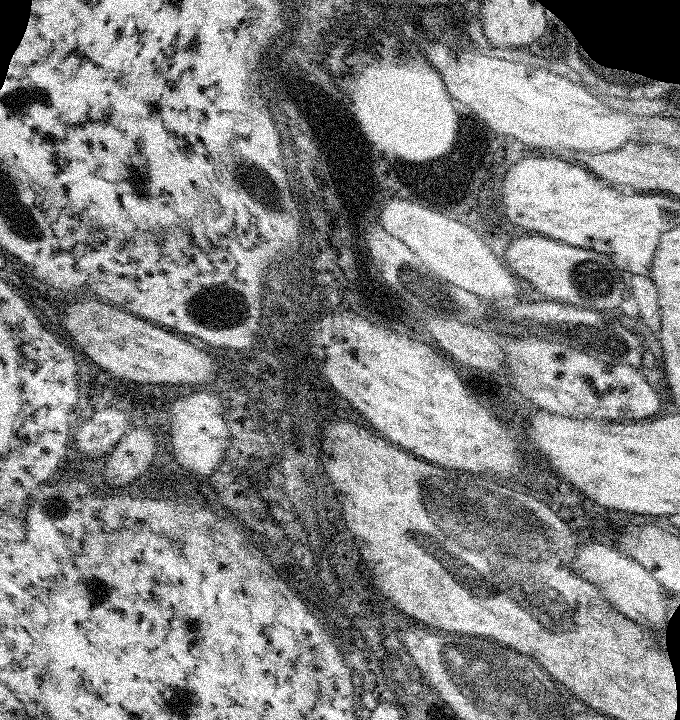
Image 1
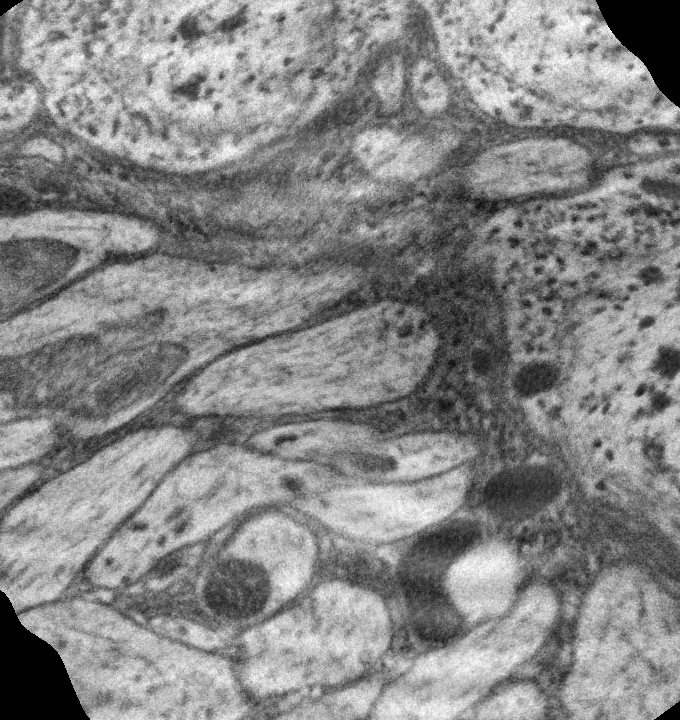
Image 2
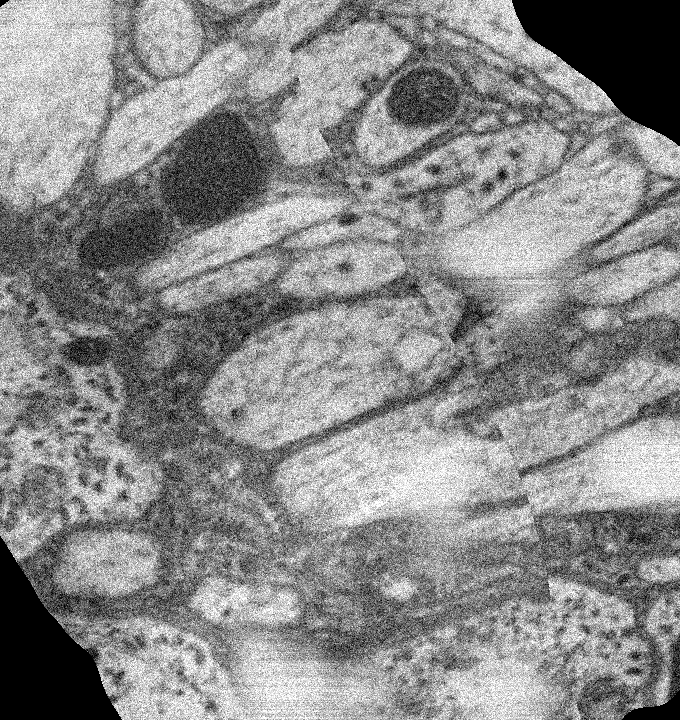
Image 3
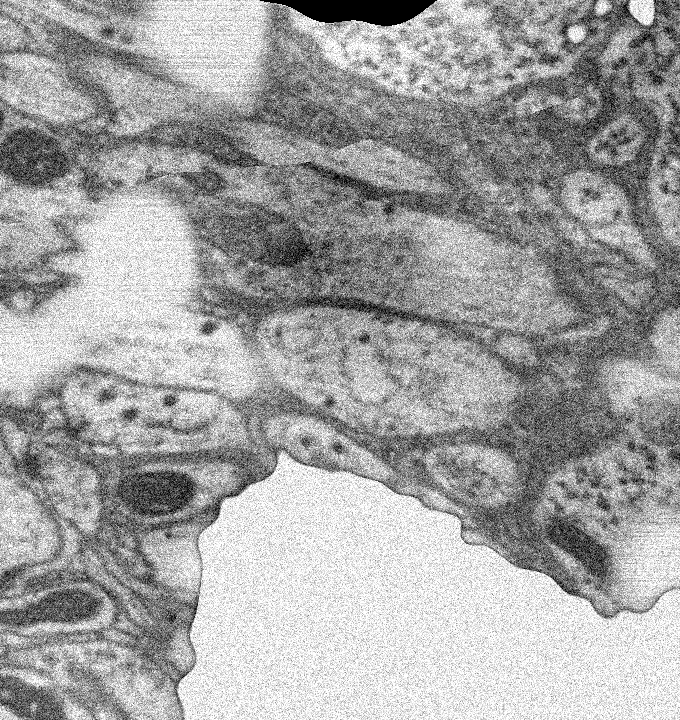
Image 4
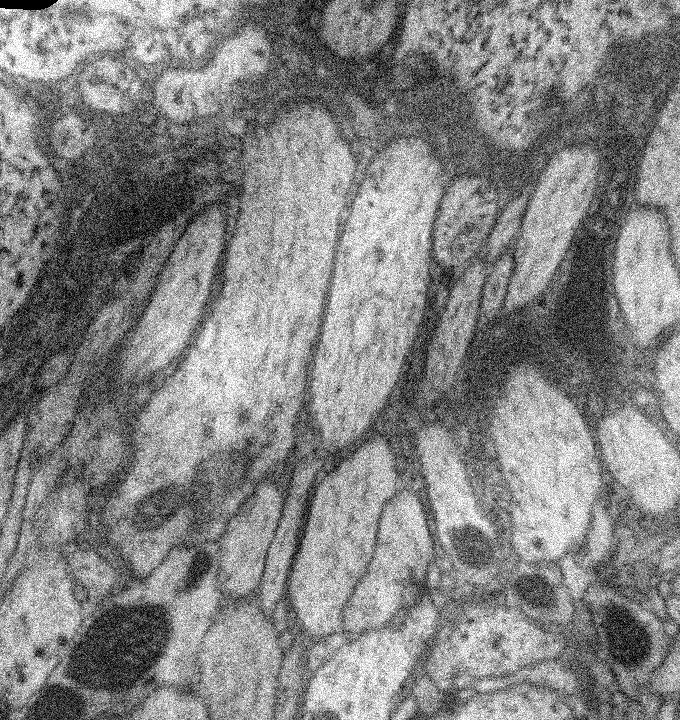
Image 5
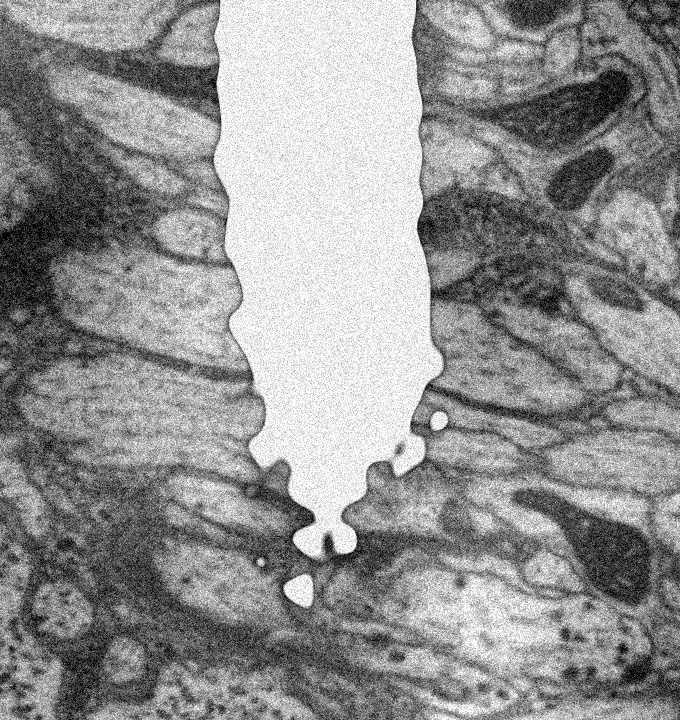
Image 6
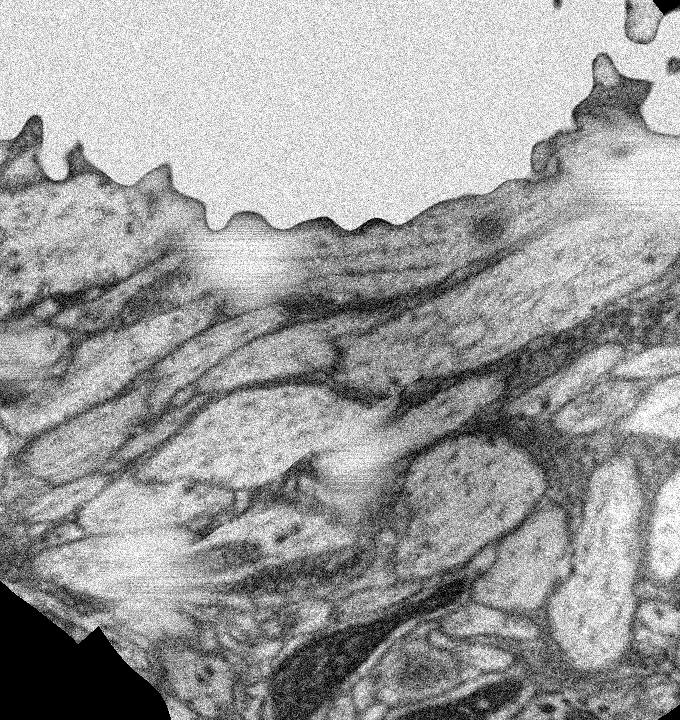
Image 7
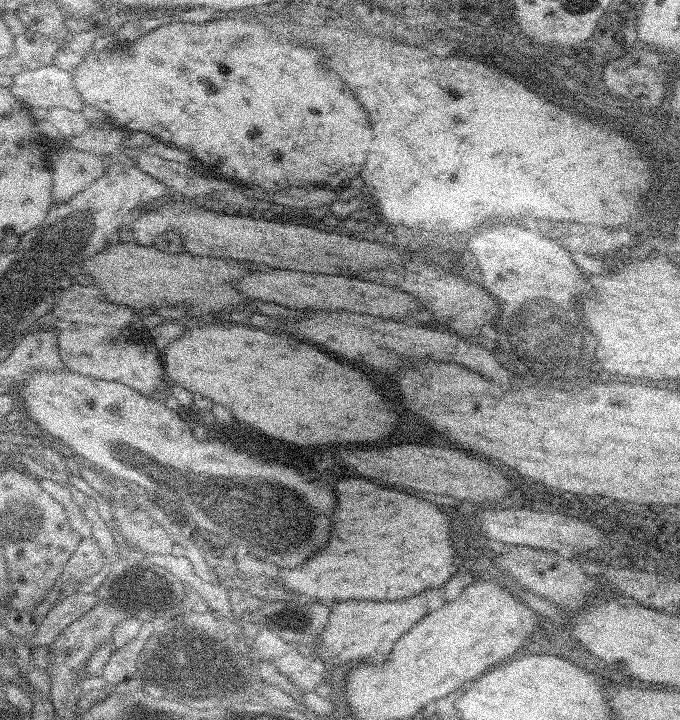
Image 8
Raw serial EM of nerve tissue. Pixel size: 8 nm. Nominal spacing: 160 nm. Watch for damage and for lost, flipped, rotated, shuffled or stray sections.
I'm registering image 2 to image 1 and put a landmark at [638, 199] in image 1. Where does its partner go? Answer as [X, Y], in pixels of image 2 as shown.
[274, 704]

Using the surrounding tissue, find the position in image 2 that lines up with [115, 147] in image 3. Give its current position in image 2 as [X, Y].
[563, 584]

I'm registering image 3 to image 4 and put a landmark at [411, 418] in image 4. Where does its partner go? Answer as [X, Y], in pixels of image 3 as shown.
[236, 362]

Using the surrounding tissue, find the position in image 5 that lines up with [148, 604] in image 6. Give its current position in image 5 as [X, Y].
[99, 157]

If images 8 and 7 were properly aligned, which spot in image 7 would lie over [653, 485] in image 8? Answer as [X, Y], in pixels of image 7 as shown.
[673, 257]

